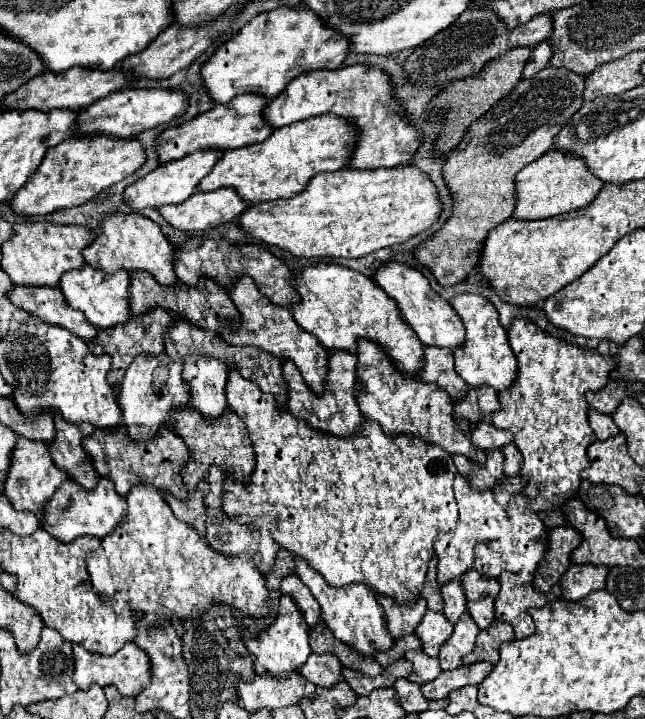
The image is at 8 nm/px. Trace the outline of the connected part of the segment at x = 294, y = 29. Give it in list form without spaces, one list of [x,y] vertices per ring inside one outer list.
[[[277,8],[271,12],[261,12],[237,34],[225,40],[201,66],[201,78],[215,104],[229,104],[231,98],[245,92],[271,100],[301,74],[341,68],[347,52],[347,36],[323,26],[319,16],[309,8]]]

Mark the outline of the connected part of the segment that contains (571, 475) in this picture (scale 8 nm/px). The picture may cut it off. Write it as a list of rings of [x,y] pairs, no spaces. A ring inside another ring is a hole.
[[[517,318],[511,324],[509,344],[511,344],[513,354],[517,356],[519,374],[517,374],[517,382],[509,390],[499,394],[501,410],[493,416],[493,426],[511,430],[511,434],[515,438],[513,442],[519,448],[519,452],[523,454],[521,476],[527,482],[525,494],[531,502],[529,508],[533,512],[553,512],[553,510],[563,508],[571,500],[571,496],[579,490],[581,472],[589,468],[587,448],[589,448],[589,444],[593,444],[597,440],[587,422],[589,406],[587,406],[585,394],[601,390],[609,382],[609,374],[615,370],[617,364],[613,358],[603,358],[597,352],[581,350],[581,348],[565,344],[553,336],[547,336],[535,324],[531,324],[523,318]]]

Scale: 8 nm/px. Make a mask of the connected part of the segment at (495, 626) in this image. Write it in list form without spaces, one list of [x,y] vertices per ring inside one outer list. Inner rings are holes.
[[[495,620],[487,630],[479,632],[475,650],[463,658],[463,664],[469,666],[473,662],[483,662],[483,660],[495,664],[499,660],[499,646],[511,640],[513,640],[513,628],[507,622]]]

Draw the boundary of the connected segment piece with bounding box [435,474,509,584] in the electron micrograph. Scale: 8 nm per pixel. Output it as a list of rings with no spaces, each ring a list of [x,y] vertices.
[[[459,474],[455,476],[453,490],[455,490],[455,500],[459,504],[459,522],[457,522],[457,528],[453,530],[451,536],[443,534],[435,542],[435,554],[439,558],[439,564],[437,564],[437,582],[439,584],[447,584],[451,580],[457,580],[467,570],[471,570],[473,562],[475,562],[475,548],[479,544],[497,540],[499,534],[503,532],[503,528],[509,524],[507,512],[495,502],[491,492],[475,492],[475,490],[471,490],[467,480],[463,476],[459,476]]]

